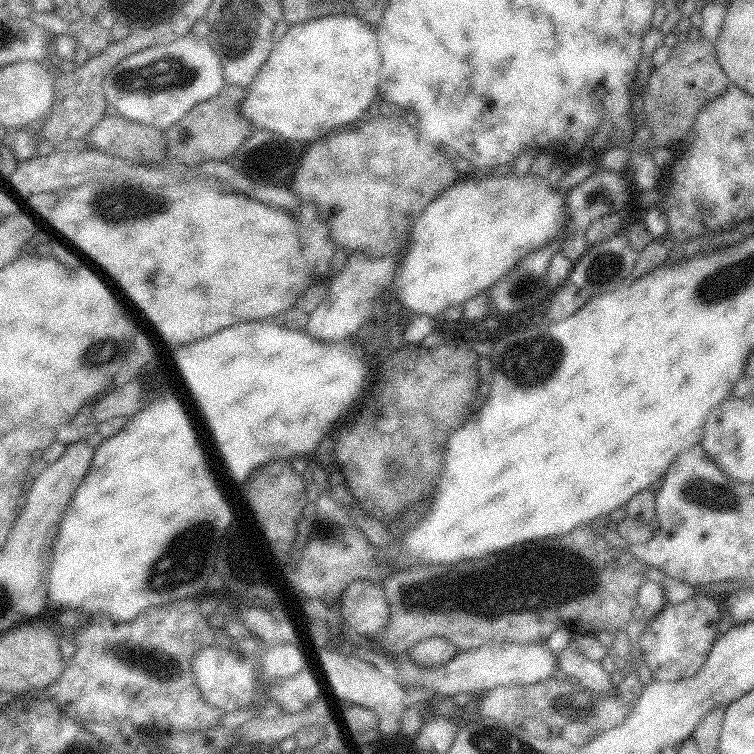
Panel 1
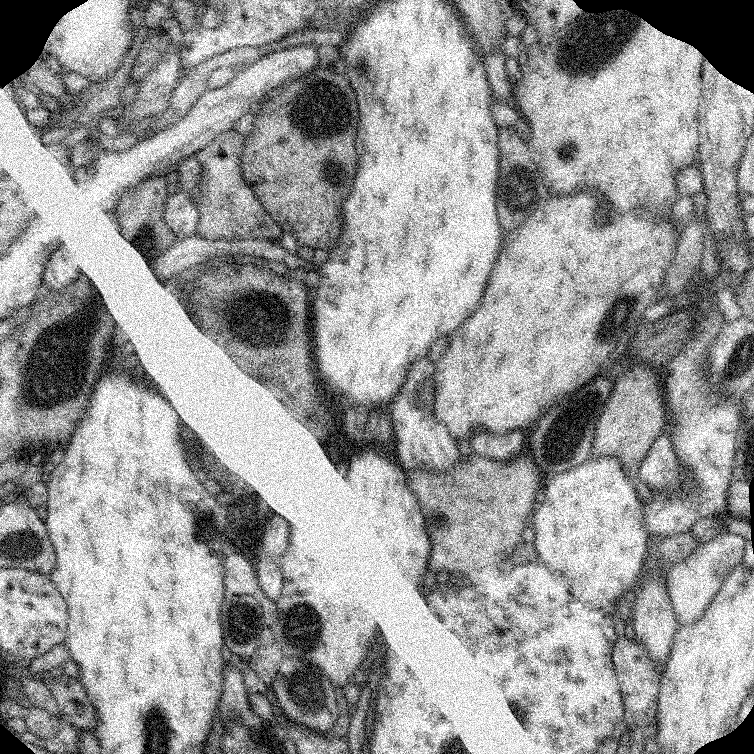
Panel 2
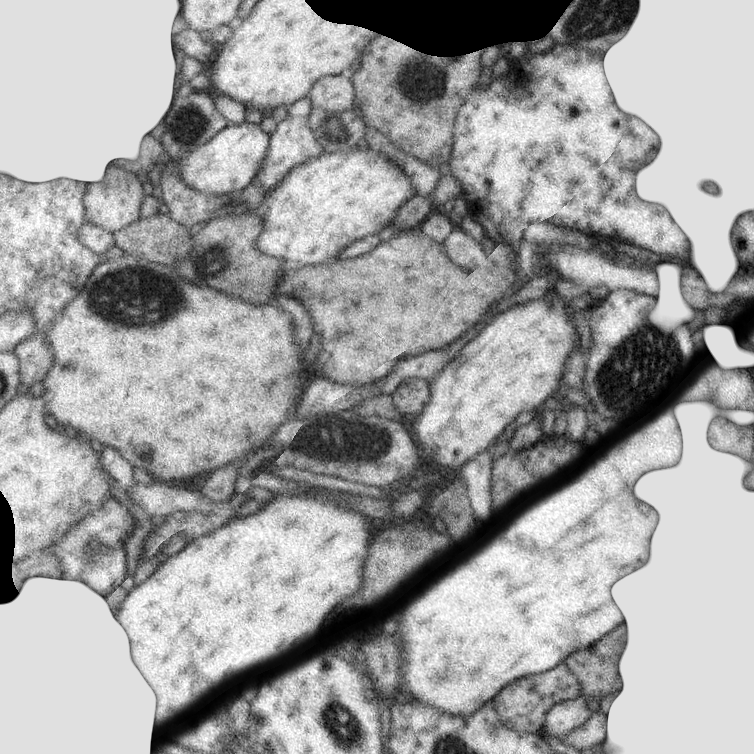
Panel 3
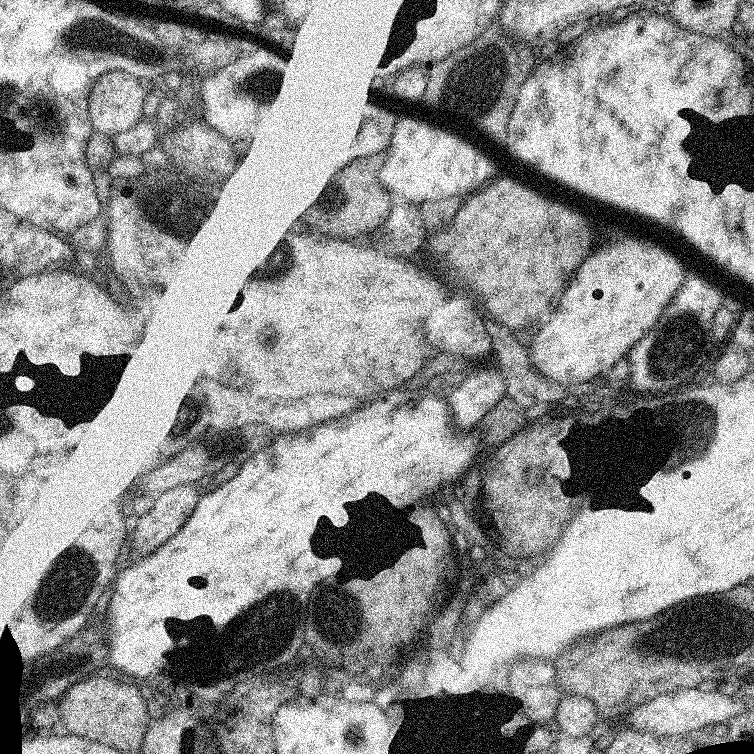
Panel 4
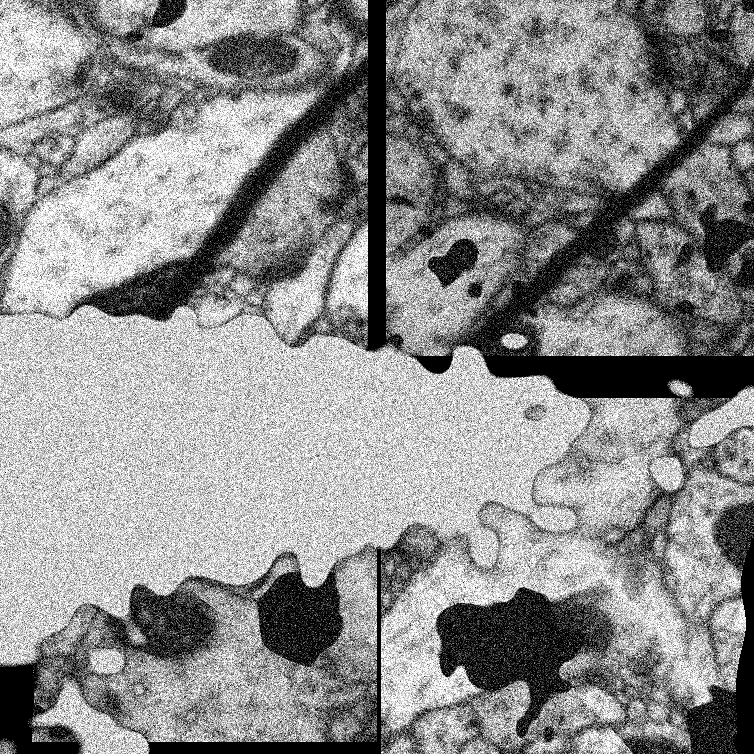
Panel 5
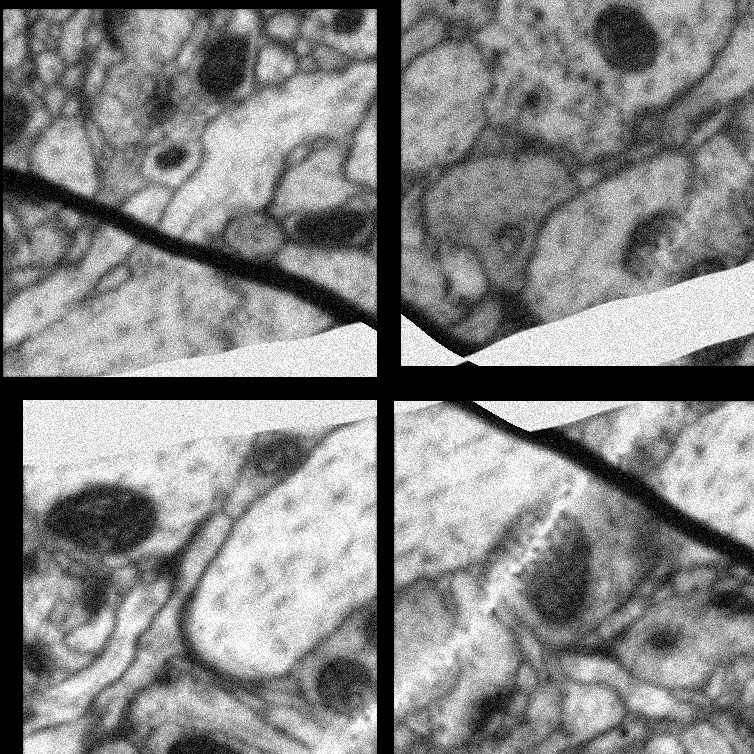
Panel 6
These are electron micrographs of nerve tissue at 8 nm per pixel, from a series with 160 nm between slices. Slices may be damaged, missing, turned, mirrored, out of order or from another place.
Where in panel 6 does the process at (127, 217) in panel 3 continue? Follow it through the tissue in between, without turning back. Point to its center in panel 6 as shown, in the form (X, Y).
(64, 162)

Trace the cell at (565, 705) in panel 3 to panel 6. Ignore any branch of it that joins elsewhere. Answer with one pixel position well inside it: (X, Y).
(587, 712)

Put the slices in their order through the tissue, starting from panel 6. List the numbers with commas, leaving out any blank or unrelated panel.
6, 2, 1, 4, 5, 3

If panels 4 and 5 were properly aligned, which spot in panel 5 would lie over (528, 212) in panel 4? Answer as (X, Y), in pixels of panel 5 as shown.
(392, 165)

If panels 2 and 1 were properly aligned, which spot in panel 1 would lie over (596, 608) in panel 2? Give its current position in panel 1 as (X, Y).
(395, 15)

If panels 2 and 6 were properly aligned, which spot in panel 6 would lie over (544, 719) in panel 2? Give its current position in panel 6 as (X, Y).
(592, 14)

